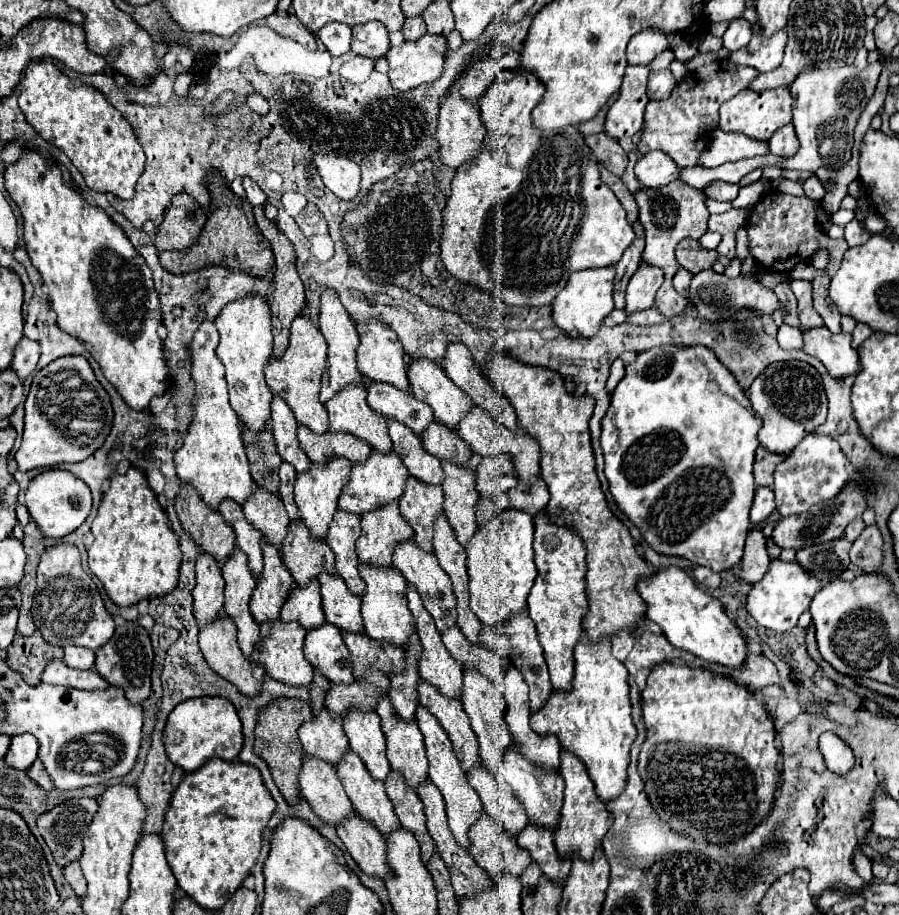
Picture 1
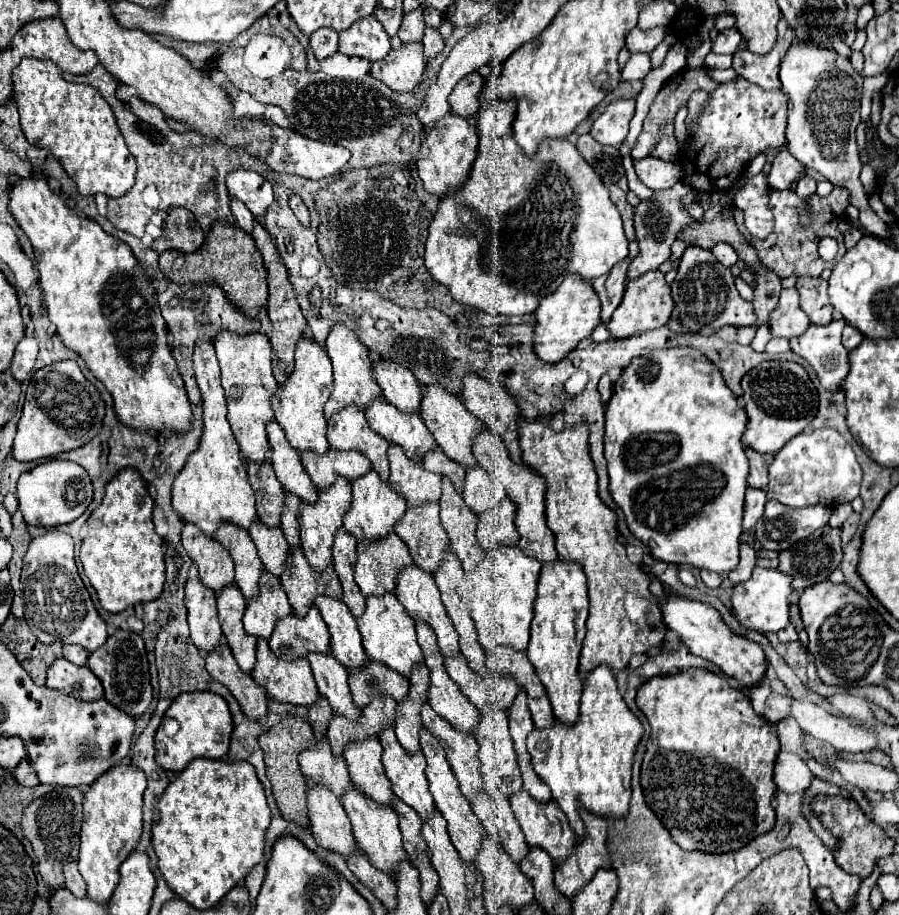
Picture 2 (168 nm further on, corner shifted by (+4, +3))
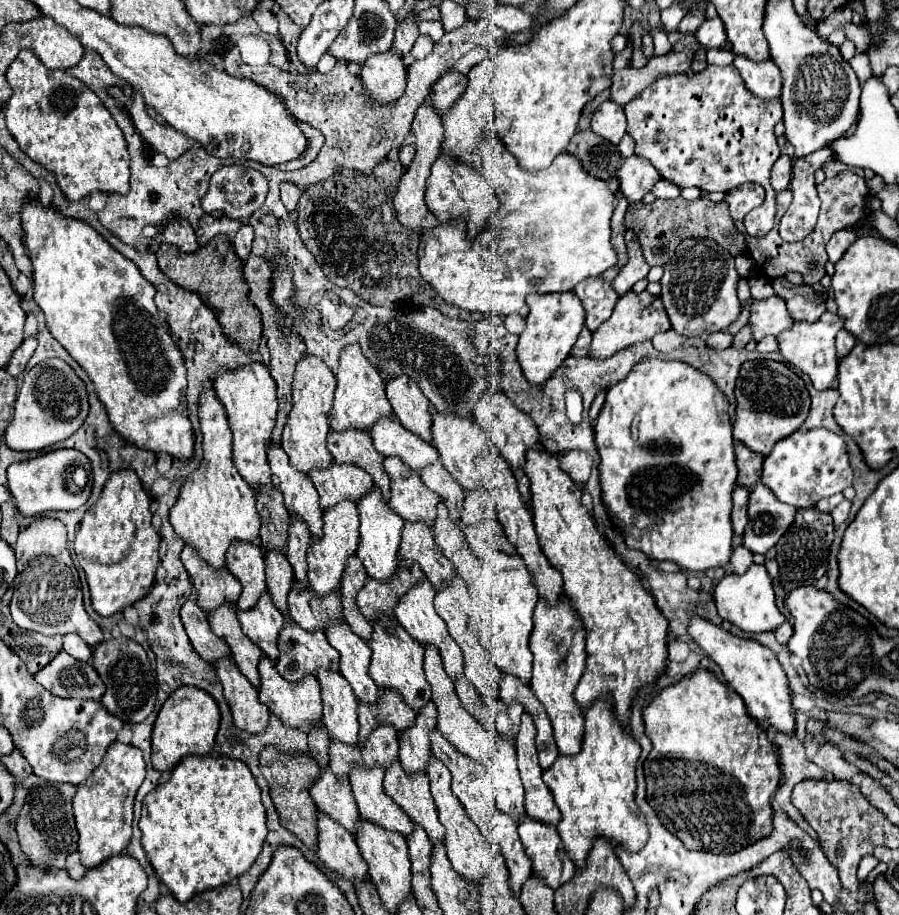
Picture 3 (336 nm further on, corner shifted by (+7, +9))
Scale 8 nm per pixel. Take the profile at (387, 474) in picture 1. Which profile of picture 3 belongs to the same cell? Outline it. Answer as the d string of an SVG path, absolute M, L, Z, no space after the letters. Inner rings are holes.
M375 487L371 489L359 503L357 503L359 515L361 515L361 539L359 539L359 549L357 549L357 557L363 561L369 577L387 583L389 579L393 579L393 575L397 573L397 551L399 551L399 543L401 543L401 531L405 521L401 517L397 517L395 513L391 513L389 505L383 501L381 491Z

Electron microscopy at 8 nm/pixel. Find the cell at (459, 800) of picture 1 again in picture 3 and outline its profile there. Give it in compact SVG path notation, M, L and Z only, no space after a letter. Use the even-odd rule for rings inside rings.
M431 757L431 763L427 767L427 775L429 775L429 781L431 781L431 795L435 799L435 805L437 805L437 813L439 813L439 821L443 823L443 827L447 829L445 833L445 847L447 847L447 857L453 865L453 869L465 877L467 881L475 883L475 885L481 885L481 879L485 879L485 873L489 871L489 865L493 861L493 855L491 855L491 845L485 841L485 837L481 835L481 831L477 829L477 825L467 817L461 801L453 795L451 791L451 773L449 769L435 757Z

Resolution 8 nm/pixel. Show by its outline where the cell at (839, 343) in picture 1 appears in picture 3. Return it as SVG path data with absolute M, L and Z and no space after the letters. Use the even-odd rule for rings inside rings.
M825 311L819 321L807 323L797 321L793 327L789 327L785 333L777 335L779 353L797 369L801 369L809 379L813 381L813 387L817 391L829 389L837 377L837 353L835 353L835 335L843 327L843 319L835 313Z

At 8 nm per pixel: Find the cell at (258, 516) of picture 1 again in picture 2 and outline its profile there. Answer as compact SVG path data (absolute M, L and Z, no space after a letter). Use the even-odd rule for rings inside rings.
M256 519L256 523L252 523L248 533L258 547L258 555L264 563L264 569L280 577L284 569L284 561L288 557L288 549L290 549L288 541L284 539L282 527L264 527L264 523Z

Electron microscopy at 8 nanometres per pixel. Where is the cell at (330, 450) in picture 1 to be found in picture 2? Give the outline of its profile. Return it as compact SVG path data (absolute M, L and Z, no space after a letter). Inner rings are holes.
M330 449L324 455L316 455L314 451L304 451L304 453L300 453L300 459L318 489L326 489L340 475L348 477L352 481L352 479L368 473L368 469L372 467L368 463L368 457L360 455L358 451Z

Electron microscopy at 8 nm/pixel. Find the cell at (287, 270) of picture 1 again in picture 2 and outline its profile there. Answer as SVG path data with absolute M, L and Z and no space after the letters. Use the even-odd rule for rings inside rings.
M254 219L254 229L252 229L252 237L256 241L256 247L260 249L262 257L264 257L264 265L268 269L268 317L272 321L272 367L274 367L274 377L278 383L284 383L286 377L292 373L294 369L294 347L296 347L296 341L306 333L308 335L308 325L306 325L306 319L300 311L300 305L296 303L296 291L290 283L290 275L288 275L288 269L284 267L284 261L276 249L276 243L272 239L272 235Z

